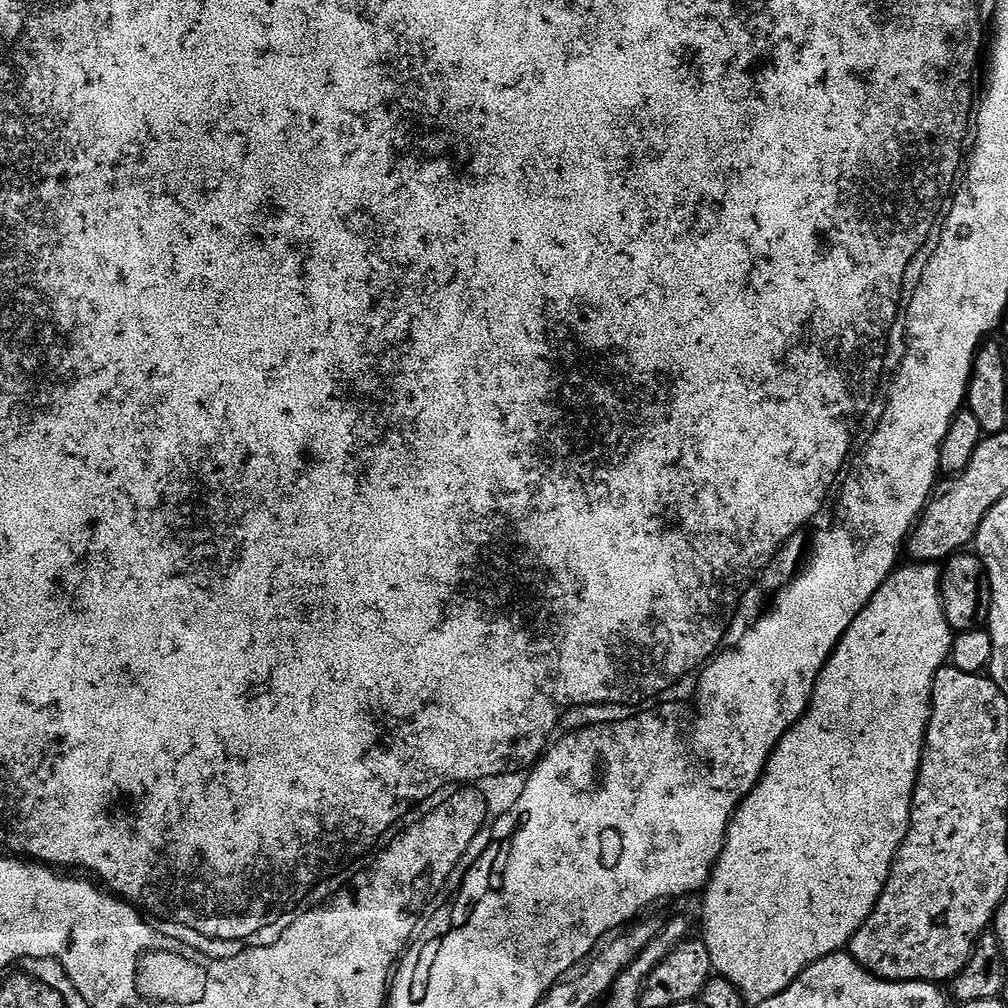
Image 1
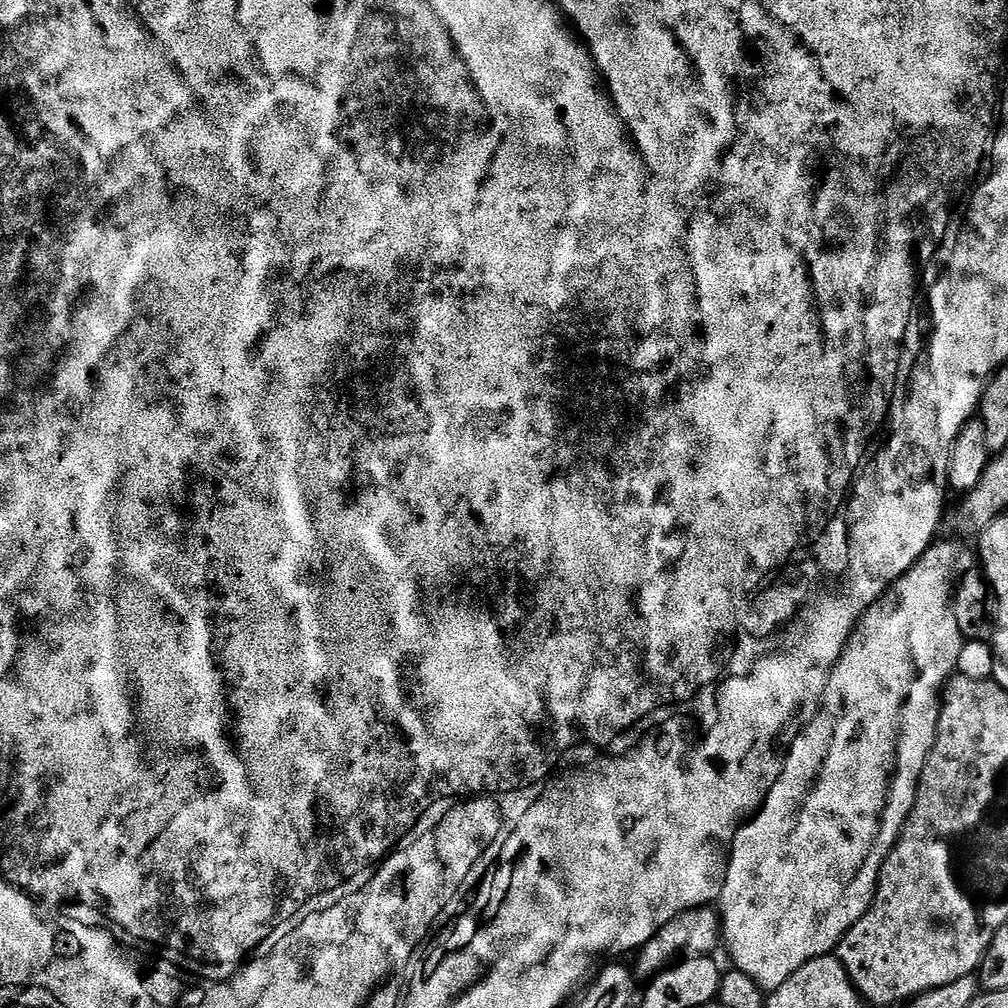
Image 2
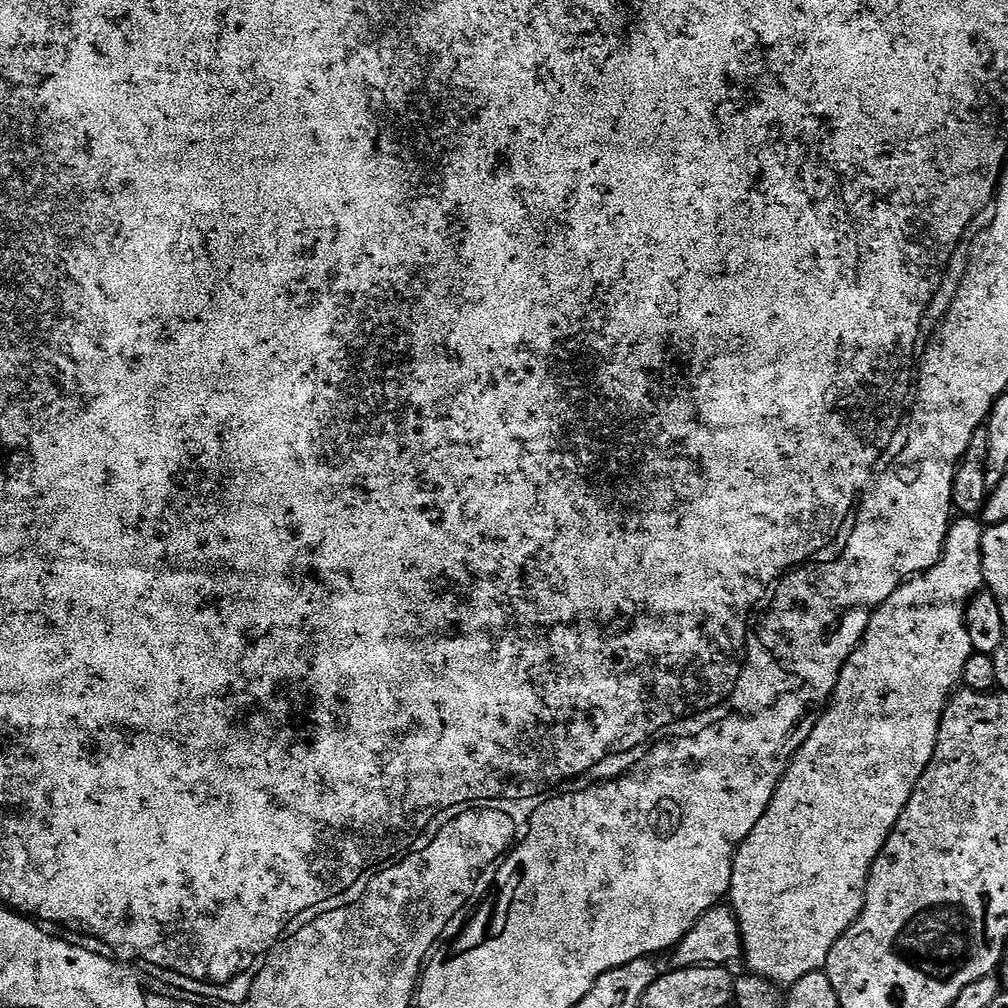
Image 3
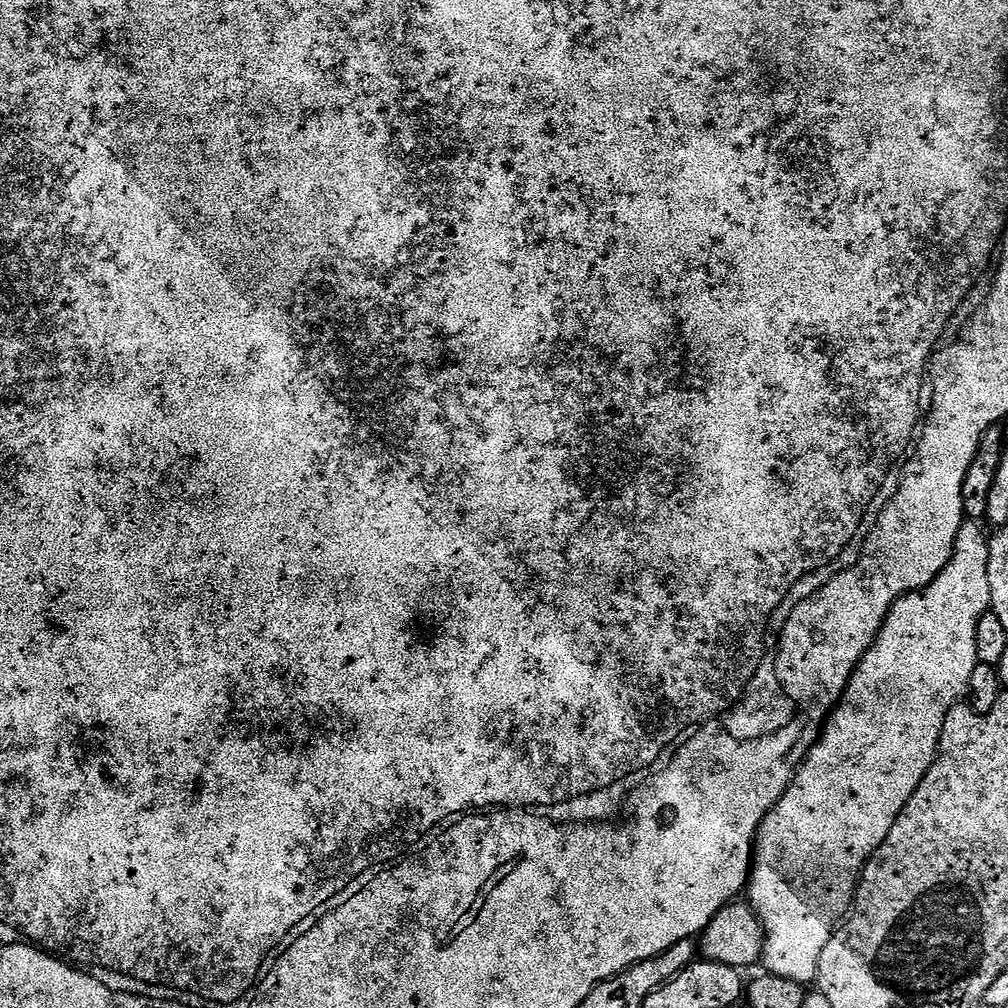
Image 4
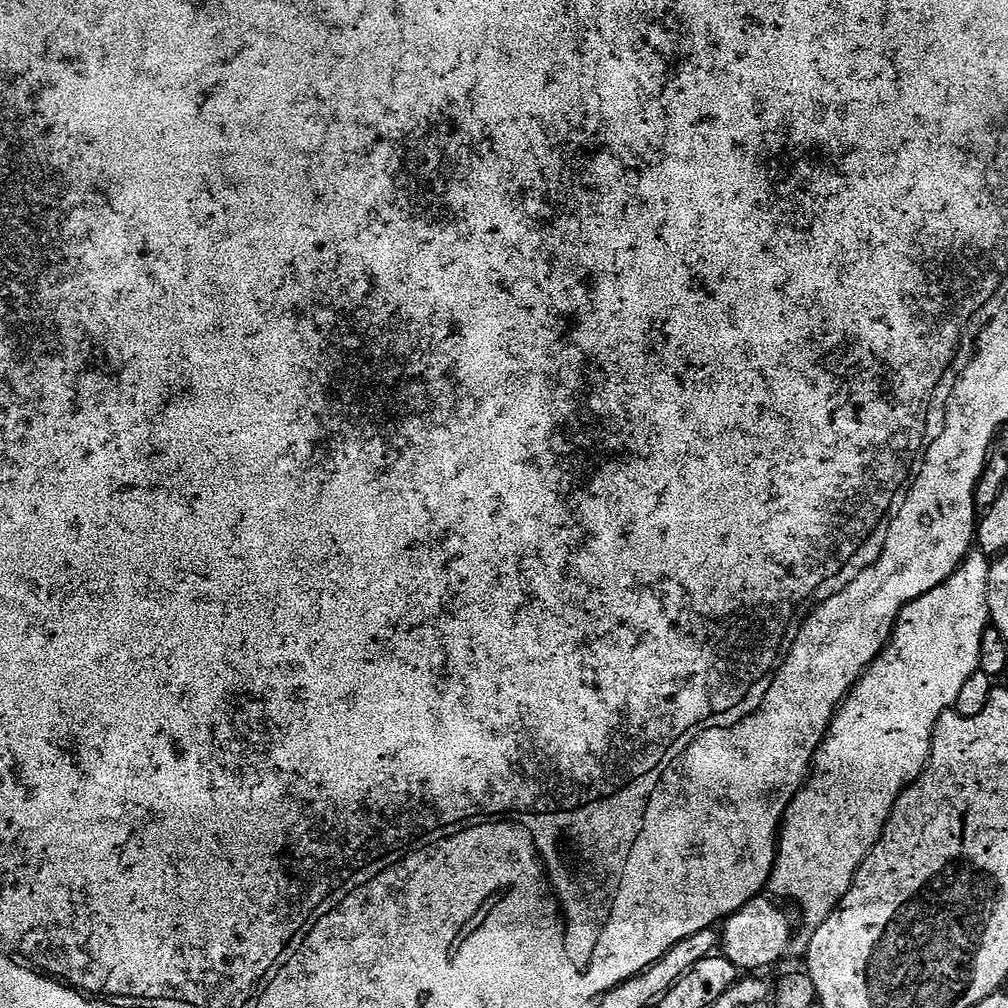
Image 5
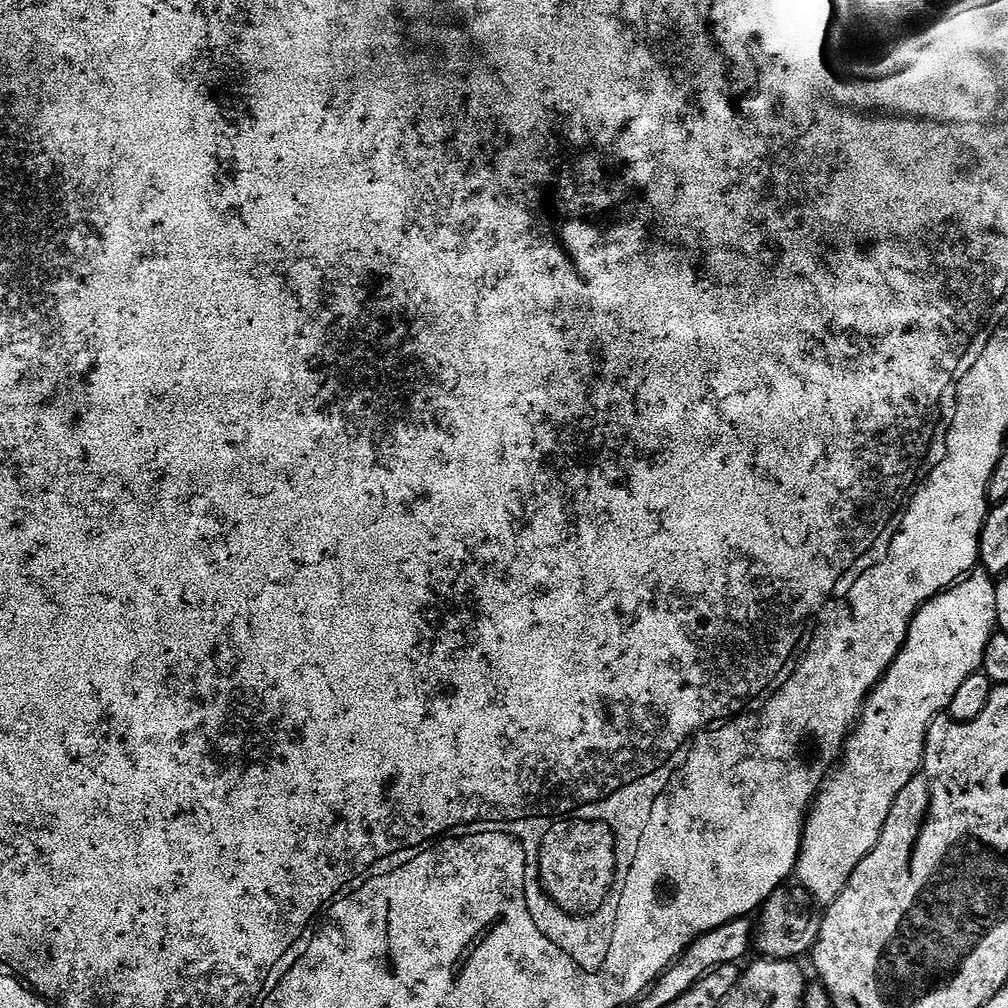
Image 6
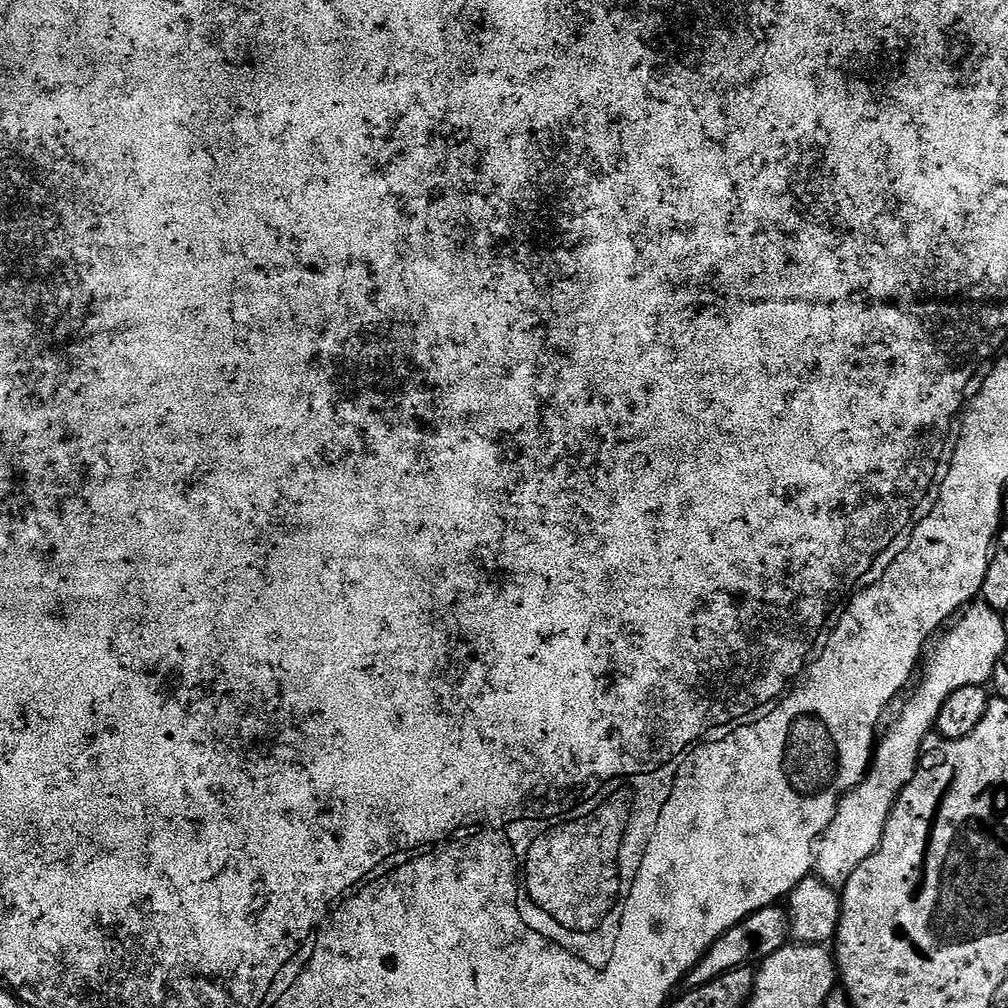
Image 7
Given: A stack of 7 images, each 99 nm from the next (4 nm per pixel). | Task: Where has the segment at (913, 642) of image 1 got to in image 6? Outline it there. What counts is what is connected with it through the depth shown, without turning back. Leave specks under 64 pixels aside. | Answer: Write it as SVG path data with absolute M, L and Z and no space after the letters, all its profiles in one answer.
M983 570L973 571L959 584L941 592L916 612L898 658L868 695L860 719L848 736L838 767L824 781L824 787L812 801L808 818L804 821L804 837L800 843L800 857L794 876L800 879L797 880L799 887L806 889L817 905L832 904L834 898L842 894L846 882L850 882L850 874L858 870L858 862L862 862L862 858L874 850L898 794L902 794L902 790L906 790L908 783L920 773L930 726L938 716L947 713L954 694L958 694L958 686L981 671L980 663L986 654L986 644L997 628L996 584L993 577Z

